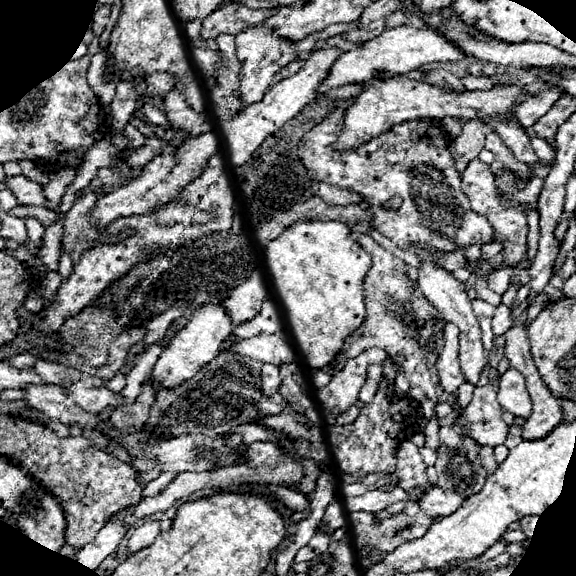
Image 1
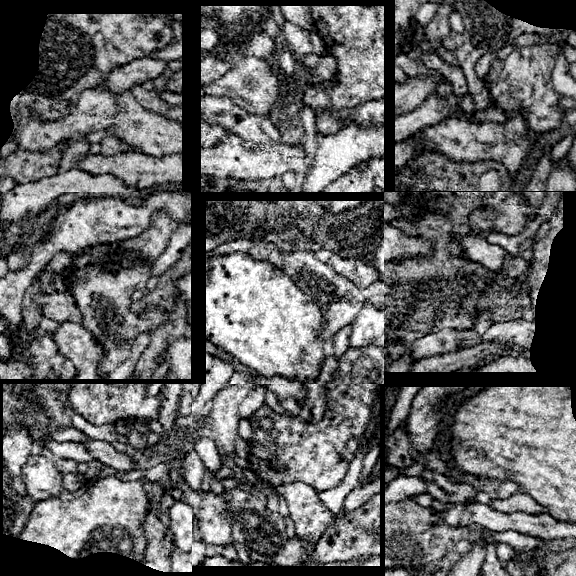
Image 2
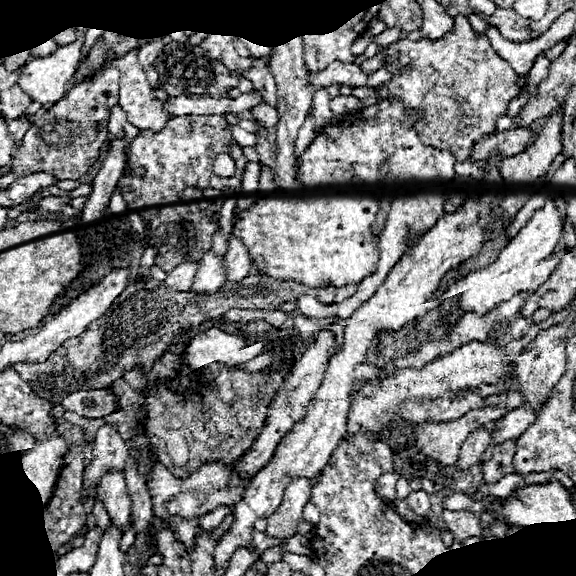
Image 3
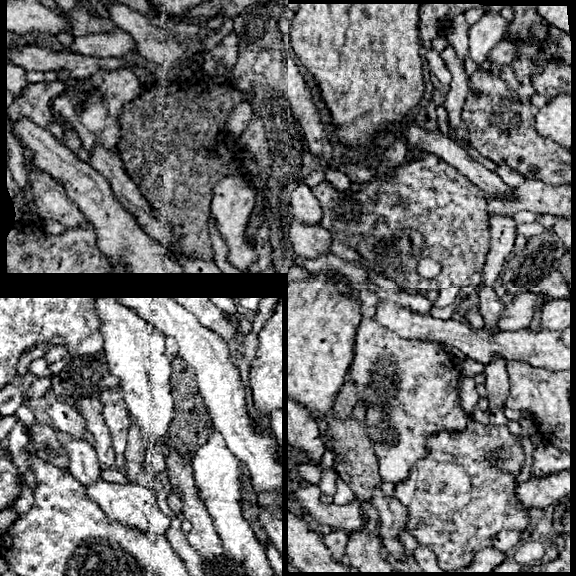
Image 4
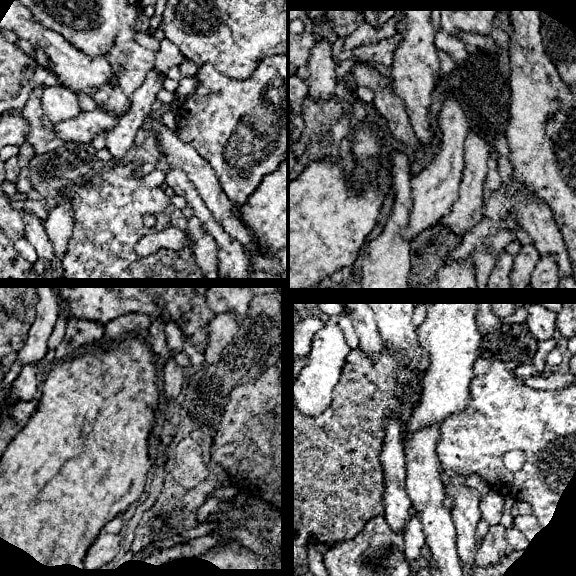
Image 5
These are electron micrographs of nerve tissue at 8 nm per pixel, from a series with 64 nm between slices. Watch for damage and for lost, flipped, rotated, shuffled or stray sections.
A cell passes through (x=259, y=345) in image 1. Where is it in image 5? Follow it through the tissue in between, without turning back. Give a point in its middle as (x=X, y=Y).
(x=222, y=294)

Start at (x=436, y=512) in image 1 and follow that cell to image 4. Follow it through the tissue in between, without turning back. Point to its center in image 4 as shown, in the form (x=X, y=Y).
(x=565, y=230)

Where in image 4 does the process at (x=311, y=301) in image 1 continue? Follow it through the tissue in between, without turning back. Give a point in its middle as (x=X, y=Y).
(x=306, y=343)

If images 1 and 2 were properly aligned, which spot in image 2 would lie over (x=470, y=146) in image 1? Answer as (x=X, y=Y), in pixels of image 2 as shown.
(x=48, y=306)

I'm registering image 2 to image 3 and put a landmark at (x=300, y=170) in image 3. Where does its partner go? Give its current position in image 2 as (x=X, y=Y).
(x=198, y=394)

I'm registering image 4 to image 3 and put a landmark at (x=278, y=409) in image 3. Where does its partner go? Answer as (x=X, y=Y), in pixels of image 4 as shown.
(x=164, y=223)

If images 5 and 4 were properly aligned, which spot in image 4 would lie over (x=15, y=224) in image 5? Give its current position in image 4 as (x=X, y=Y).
(x=539, y=193)

